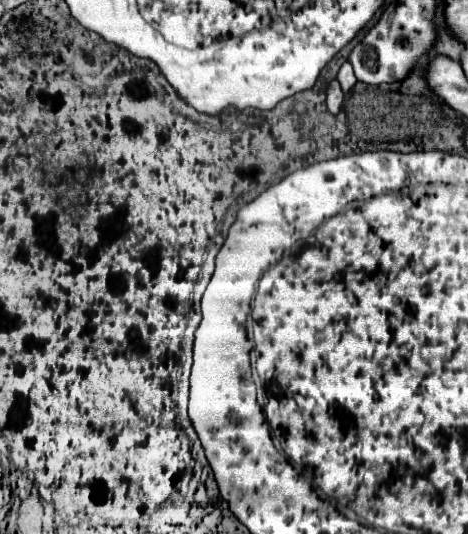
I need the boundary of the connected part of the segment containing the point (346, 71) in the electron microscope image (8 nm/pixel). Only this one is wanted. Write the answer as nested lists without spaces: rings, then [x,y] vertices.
[[[343,62],[341,70],[339,70],[339,74],[337,74],[337,80],[339,80],[339,84],[341,84],[343,92],[349,92],[349,90],[353,88],[353,84],[357,82],[357,78],[355,78],[353,68],[351,68],[351,64],[349,64],[349,62]]]

